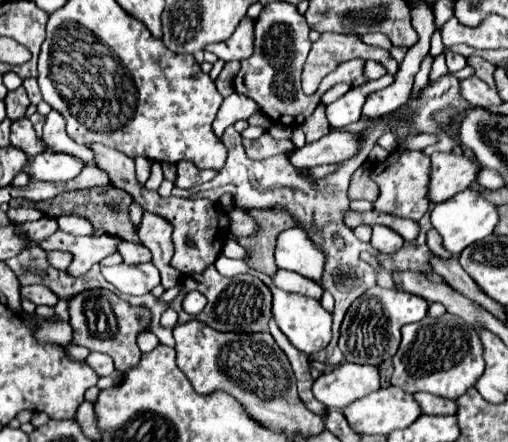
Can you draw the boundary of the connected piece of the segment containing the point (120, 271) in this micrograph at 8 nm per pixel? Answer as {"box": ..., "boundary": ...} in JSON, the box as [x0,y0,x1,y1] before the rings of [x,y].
{"box":[101,262,161,296],"boundary":[[[151,262],[137,264],[137,266],[129,266],[125,263],[121,263],[120,266],[101,266],[101,274],[117,290],[133,296],[149,294],[155,286],[161,284],[159,270]]]}

